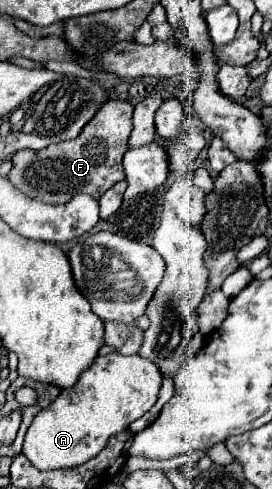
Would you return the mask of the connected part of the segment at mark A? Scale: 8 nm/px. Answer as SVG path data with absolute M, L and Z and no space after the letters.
M119 352L99 356L71 390L61 390L57 400L33 418L25 434L23 456L37 470L81 466L81 462L95 458L111 436L127 430L133 420L141 418L155 404L159 388L161 372L153 362Z

